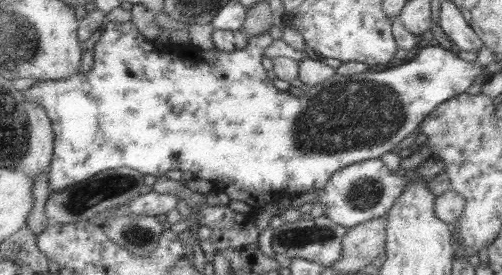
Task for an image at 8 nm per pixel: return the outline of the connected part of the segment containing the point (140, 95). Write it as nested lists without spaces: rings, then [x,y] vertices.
[[[133,20],[124,23],[108,21],[102,29],[102,38],[96,42],[95,64],[88,73],[77,74],[64,80],[38,80],[38,83],[30,88],[30,91],[25,91],[25,96],[30,103],[41,105],[47,109],[58,138],[52,177],[50,178],[51,192],[66,190],[106,170],[134,168],[144,175],[153,175],[160,178],[172,170],[182,169],[193,173],[195,178],[199,177],[217,182],[219,189],[229,193],[231,199],[246,202],[252,207],[253,211],[261,210],[270,202],[279,202],[286,197],[298,196],[324,188],[338,170],[345,169],[358,162],[374,158],[380,159],[387,152],[392,152],[405,138],[411,136],[416,128],[420,127],[420,124],[440,104],[443,104],[446,100],[451,100],[458,94],[464,94],[466,90],[475,88],[479,80],[481,83],[484,82],[479,76],[486,66],[482,66],[476,61],[463,60],[458,56],[458,52],[449,51],[441,45],[437,45],[422,48],[412,60],[400,63],[400,66],[394,66],[393,68],[371,69],[350,76],[336,73],[332,78],[320,83],[318,86],[302,87],[303,94],[294,96],[288,91],[278,90],[274,86],[274,79],[268,76],[268,70],[264,68],[264,50],[272,42],[274,42],[272,34],[266,32],[262,36],[252,37],[247,47],[231,52],[219,50],[216,47],[207,51],[194,45],[185,48],[174,48],[170,44],[162,45],[144,36]]]

